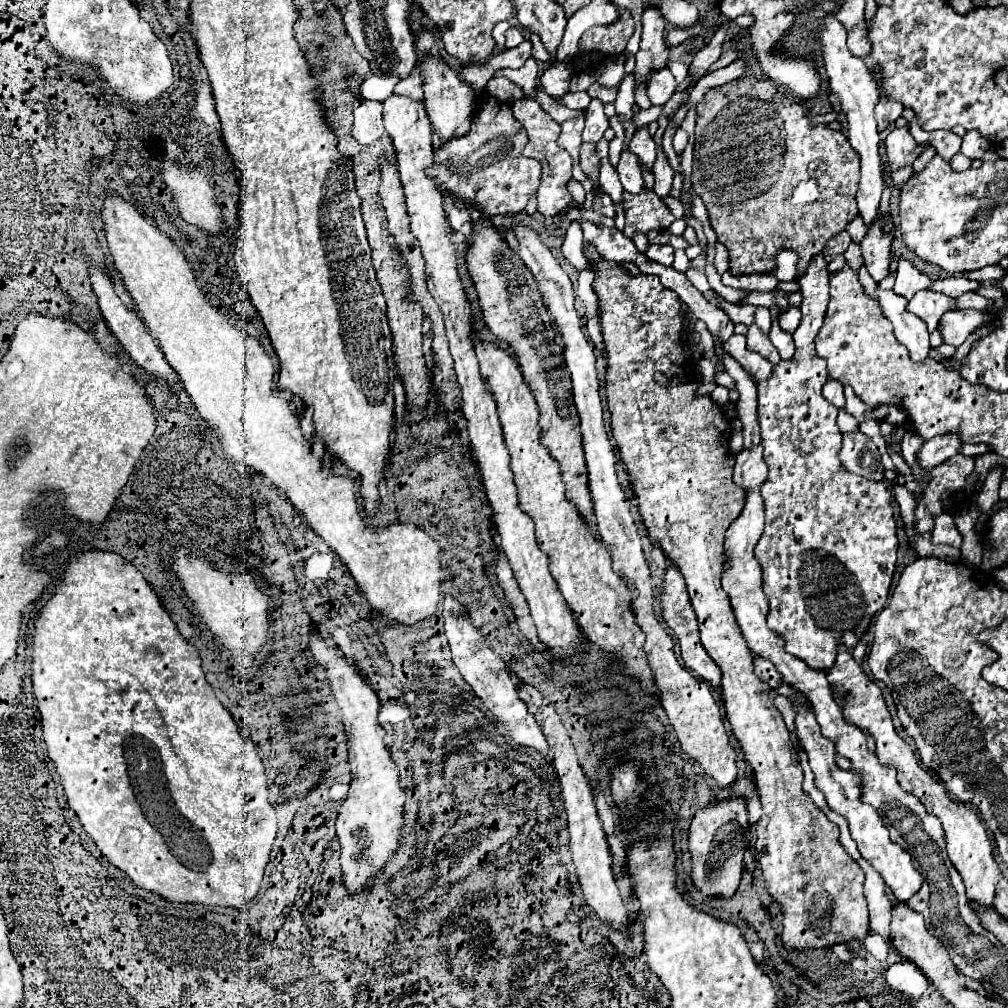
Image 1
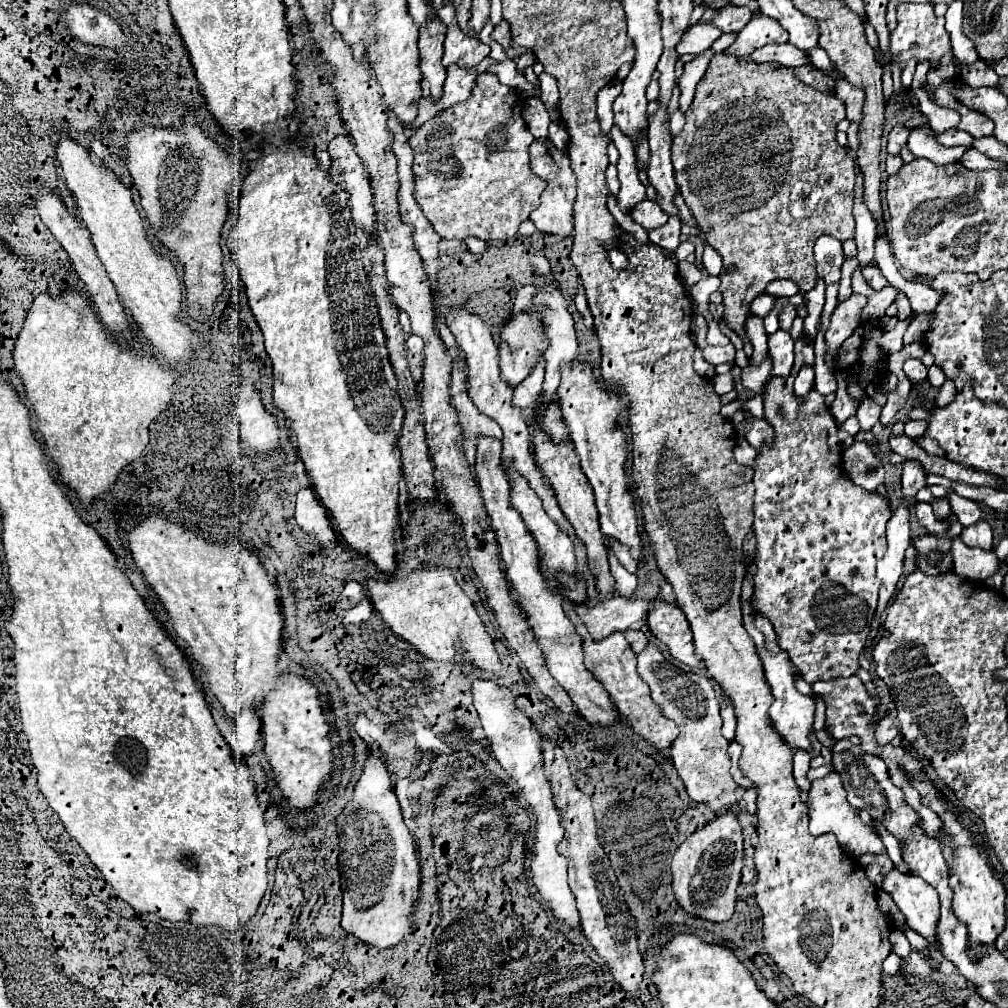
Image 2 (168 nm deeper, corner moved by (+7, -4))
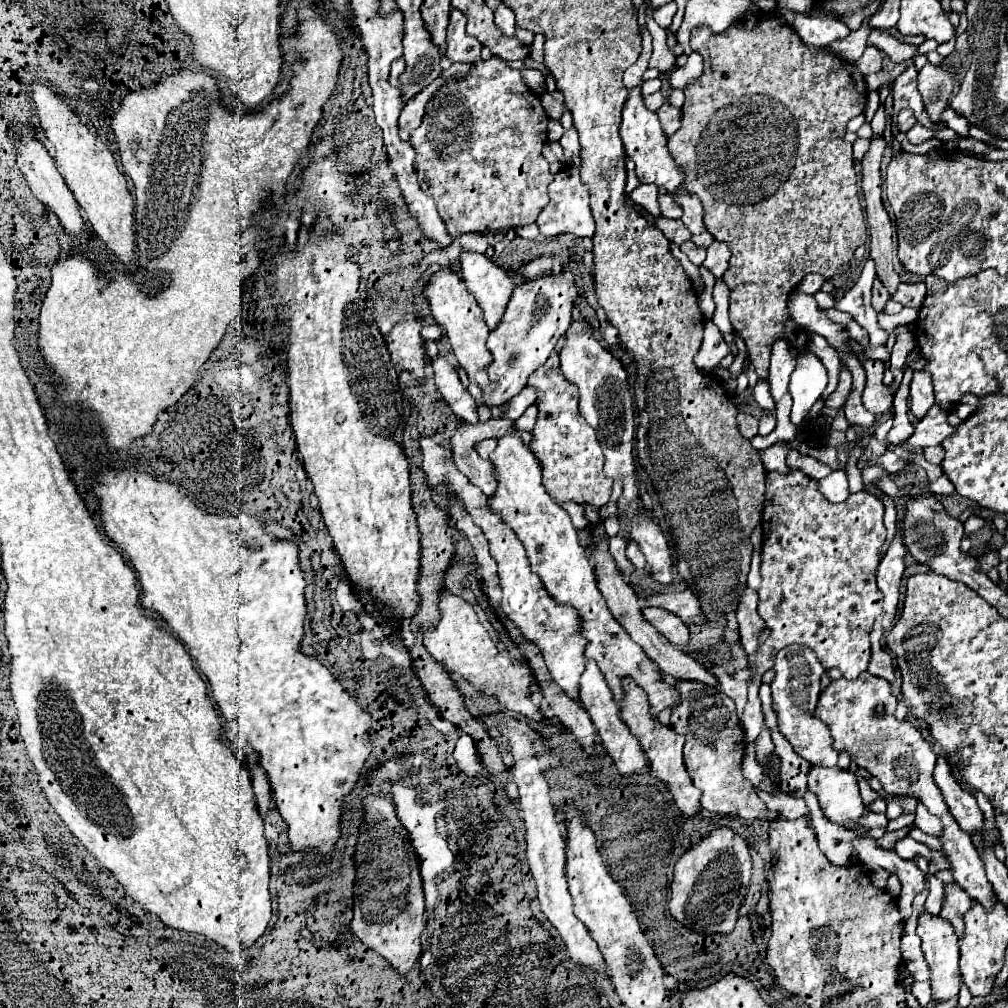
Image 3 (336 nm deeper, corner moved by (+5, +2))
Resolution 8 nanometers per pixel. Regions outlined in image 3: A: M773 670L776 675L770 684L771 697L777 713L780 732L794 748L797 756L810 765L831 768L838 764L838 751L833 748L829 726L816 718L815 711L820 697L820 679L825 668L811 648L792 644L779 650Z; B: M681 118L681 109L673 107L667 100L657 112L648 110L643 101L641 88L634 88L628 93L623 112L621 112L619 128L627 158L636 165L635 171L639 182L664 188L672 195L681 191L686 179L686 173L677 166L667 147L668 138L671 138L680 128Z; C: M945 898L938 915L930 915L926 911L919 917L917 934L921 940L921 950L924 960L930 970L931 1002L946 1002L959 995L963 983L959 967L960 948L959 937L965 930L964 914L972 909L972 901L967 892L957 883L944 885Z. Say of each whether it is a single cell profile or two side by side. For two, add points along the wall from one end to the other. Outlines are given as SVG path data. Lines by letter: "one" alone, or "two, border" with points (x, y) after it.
A: one
B: two, border (655, 112), (661, 125), (667, 138)
C: two, border (939, 914), (949, 924), (959, 936)

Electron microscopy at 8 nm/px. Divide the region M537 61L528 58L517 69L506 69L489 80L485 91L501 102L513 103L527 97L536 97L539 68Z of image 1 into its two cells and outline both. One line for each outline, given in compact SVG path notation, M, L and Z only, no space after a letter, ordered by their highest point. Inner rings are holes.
M528 58L525 64L517 69L506 69L500 74L505 75L505 78L511 80L513 84L517 84L523 93L528 97L536 97L538 90L539 68L537 61L533 58Z
M500 73L494 75L493 79L489 80L485 91L490 96L497 98L497 100L501 100L501 102L513 103L523 98L527 99L528 97L517 84L513 84L511 80L508 80L508 78L505 78L505 75Z

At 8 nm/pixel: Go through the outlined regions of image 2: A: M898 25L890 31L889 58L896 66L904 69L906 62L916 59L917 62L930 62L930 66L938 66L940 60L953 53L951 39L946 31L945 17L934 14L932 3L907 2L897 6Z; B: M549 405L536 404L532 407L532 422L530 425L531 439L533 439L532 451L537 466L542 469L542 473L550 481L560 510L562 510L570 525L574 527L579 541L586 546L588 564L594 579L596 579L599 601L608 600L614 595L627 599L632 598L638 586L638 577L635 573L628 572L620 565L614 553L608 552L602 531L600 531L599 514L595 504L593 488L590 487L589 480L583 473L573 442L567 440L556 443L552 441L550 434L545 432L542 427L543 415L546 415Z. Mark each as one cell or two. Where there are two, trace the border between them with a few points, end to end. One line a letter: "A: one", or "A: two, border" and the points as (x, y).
A: one
B: two, border (608, 552), (606, 554), (609, 572), (614, 580), (612, 586), (614, 594)

